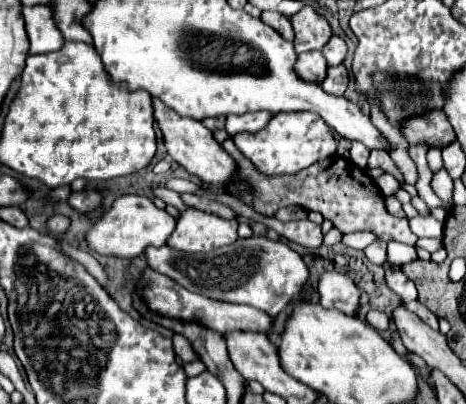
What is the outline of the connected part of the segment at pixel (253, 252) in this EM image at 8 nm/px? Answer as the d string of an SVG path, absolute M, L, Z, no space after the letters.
M266 236L238 238L234 244L208 254L186 254L168 246L146 248L146 258L152 270L172 278L190 292L232 304L240 304L238 296L246 296L244 302L248 306L264 310L270 316L278 316L308 282L308 268L302 256L284 242Z

